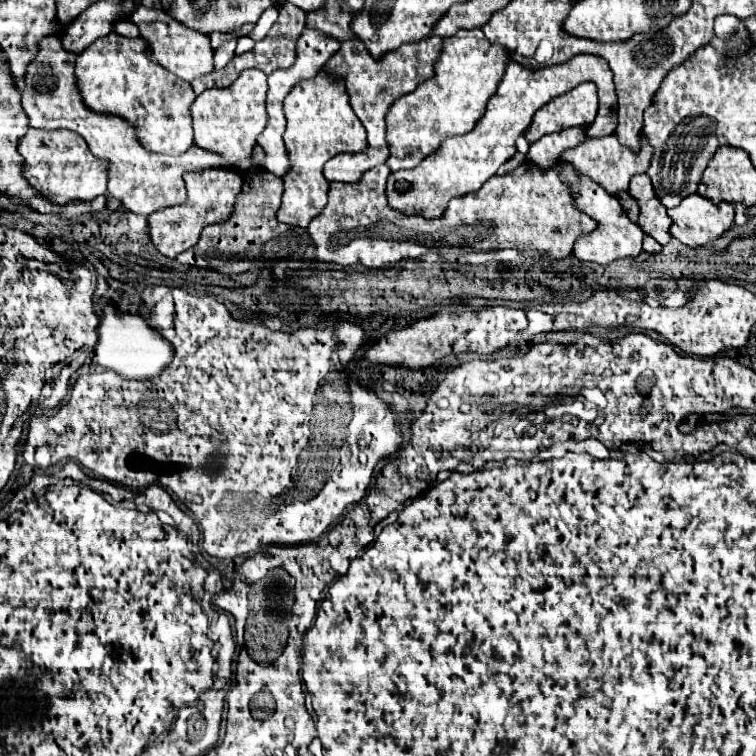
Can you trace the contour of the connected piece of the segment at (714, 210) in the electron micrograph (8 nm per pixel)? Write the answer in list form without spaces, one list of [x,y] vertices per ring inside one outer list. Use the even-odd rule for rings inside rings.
[[[693,194],[667,212],[673,220],[671,236],[687,246],[703,246],[731,228],[735,206],[731,202],[713,204],[709,198]]]

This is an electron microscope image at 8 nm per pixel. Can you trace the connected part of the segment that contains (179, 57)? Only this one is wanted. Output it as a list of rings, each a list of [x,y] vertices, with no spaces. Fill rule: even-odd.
[[[139,6],[131,14],[131,20],[139,26],[141,36],[149,42],[149,46],[153,50],[153,60],[159,62],[161,66],[165,66],[167,70],[171,70],[173,74],[177,74],[181,80],[191,82],[195,78],[201,78],[201,76],[207,76],[209,72],[213,72],[215,52],[211,50],[209,36],[205,36],[197,30],[191,30],[191,28],[185,28],[185,24],[181,24],[179,20],[173,20],[163,10],[151,10],[145,6]]]

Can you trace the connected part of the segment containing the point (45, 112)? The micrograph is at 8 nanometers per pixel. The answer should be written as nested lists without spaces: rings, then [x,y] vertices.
[[[55,20],[55,32],[45,36],[45,38],[41,38],[41,42],[39,42],[39,58],[33,64],[29,64],[29,68],[27,68],[25,90],[23,90],[23,110],[29,116],[29,124],[35,126],[35,128],[45,128],[45,130],[67,128],[67,130],[73,130],[73,132],[81,134],[85,138],[85,142],[89,144],[91,152],[97,158],[109,160],[109,194],[113,198],[121,200],[127,210],[149,216],[151,212],[157,212],[161,208],[183,204],[185,202],[183,174],[185,172],[203,172],[203,170],[219,168],[219,166],[223,168],[221,154],[193,146],[193,148],[189,148],[189,152],[185,152],[185,158],[177,156],[175,160],[171,160],[165,154],[149,152],[147,148],[143,148],[141,142],[137,140],[135,128],[127,120],[121,120],[121,116],[97,114],[91,108],[85,108],[85,102],[81,100],[81,94],[77,90],[77,76],[75,76],[75,60],[77,60],[77,56],[73,56],[73,52],[65,52],[65,48],[61,48],[61,32],[65,32],[65,28],[69,28],[69,24],[57,24],[57,20]]]

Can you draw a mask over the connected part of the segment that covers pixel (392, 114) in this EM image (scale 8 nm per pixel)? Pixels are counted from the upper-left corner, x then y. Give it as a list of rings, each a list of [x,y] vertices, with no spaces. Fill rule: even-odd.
[[[461,28],[455,36],[445,38],[441,58],[435,64],[435,76],[425,80],[415,92],[393,102],[385,116],[391,152],[389,168],[393,172],[415,168],[427,154],[435,152],[445,138],[473,130],[477,120],[485,114],[485,104],[493,96],[509,60],[509,52],[499,48],[499,44],[489,44],[481,28]]]

